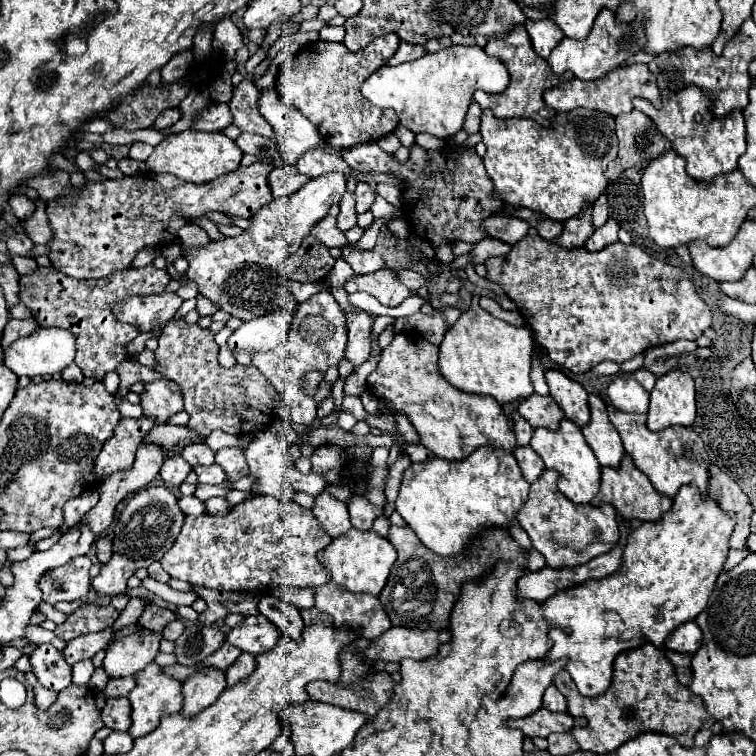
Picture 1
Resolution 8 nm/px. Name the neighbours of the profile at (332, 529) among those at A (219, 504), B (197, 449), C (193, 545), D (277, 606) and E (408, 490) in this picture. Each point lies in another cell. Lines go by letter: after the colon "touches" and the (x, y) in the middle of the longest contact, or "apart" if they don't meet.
A: apart
B: apart
C: touches (318, 521)
D: apart
E: apart

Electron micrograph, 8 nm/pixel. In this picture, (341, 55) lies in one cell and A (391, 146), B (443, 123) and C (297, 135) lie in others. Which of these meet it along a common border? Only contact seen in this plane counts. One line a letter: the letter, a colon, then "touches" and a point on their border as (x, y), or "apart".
A: touches (384, 137)
B: touches (374, 103)
C: touches (304, 116)

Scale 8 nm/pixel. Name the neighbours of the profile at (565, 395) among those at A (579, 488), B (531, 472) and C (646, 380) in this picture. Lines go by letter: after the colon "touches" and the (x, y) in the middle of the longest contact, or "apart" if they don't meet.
A: touches (573, 422)
B: apart
C: apart

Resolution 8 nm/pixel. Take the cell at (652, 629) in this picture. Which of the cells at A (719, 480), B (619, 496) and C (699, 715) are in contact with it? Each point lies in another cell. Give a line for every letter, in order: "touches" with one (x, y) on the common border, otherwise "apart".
A: touches (729, 513)
B: touches (663, 516)
C: touches (612, 671)

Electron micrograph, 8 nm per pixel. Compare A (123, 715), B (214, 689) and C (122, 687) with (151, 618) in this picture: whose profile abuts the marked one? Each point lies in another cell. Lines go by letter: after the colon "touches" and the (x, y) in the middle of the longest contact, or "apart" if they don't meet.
A: apart
B: apart
C: apart

